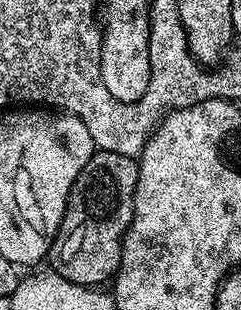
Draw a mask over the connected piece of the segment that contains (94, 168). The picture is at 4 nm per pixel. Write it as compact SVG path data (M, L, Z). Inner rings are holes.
M96 150L89 157L85 169L77 173L77 181L73 181L63 220L51 242L50 270L82 287L98 288L114 276L121 261L123 235L133 217L138 176L138 162L130 155Z

